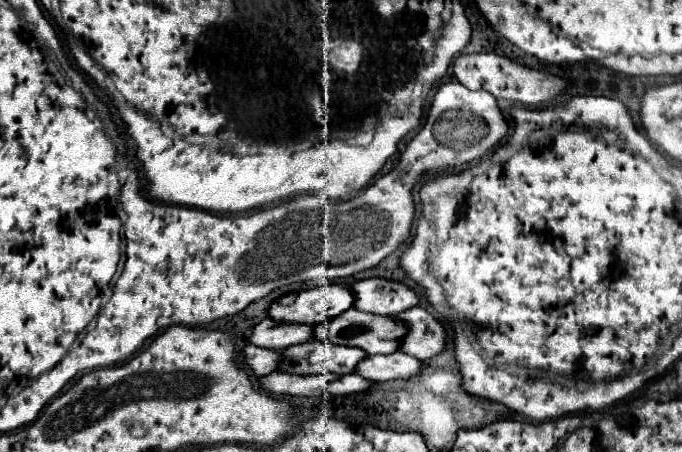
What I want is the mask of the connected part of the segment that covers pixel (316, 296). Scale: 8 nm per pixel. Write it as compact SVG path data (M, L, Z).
M326 284L274 300L268 308L268 316L276 322L316 326L346 312L352 304L354 296L348 286Z

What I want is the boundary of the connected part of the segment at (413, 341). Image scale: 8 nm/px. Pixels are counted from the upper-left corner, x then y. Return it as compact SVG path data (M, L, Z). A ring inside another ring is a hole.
M414 306L396 314L394 320L402 322L408 328L406 336L398 346L400 352L410 354L418 360L426 360L436 356L444 348L444 328L424 308Z

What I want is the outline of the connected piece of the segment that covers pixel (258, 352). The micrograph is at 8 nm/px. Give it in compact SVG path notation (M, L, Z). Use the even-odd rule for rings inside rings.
M252 344L244 346L242 350L244 354L244 362L246 366L254 372L254 376L266 376L270 372L276 370L276 360L280 360L280 352L276 350L264 350L264 348L256 348Z

